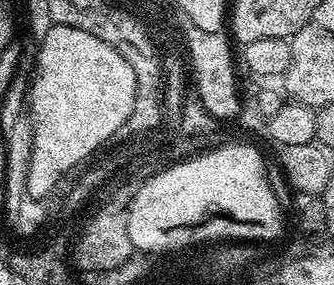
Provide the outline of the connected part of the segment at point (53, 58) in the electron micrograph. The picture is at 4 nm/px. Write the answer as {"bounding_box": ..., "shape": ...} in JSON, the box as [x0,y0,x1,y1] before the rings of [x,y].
{"bounding_box":[29,24,135,190],"shape":[[[52,24],[39,43],[39,57],[35,60],[35,80],[29,84],[29,115],[33,130],[33,188],[45,190],[66,169],[68,163],[74,163],[87,149],[99,145],[104,134],[115,128],[116,122],[125,115],[125,109],[131,108],[131,90],[135,85],[133,66],[109,42],[77,30],[73,26]]]}

